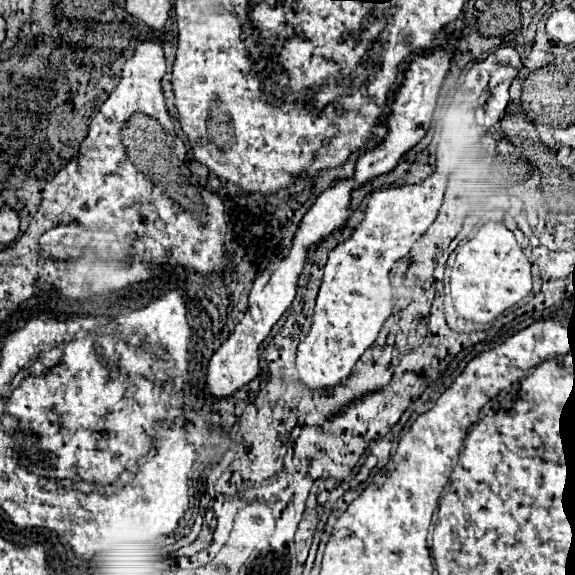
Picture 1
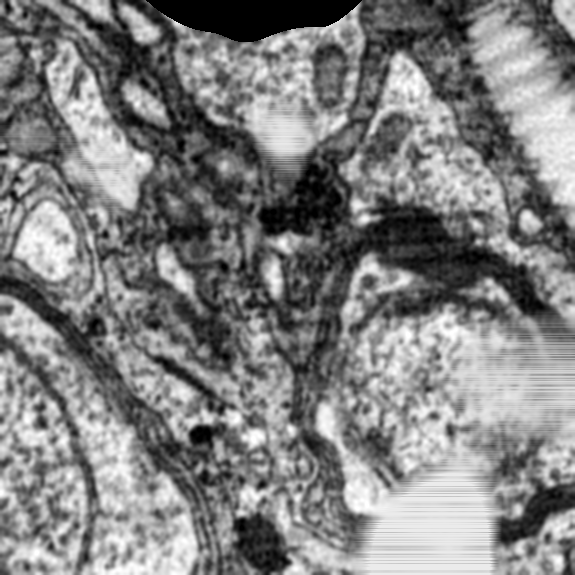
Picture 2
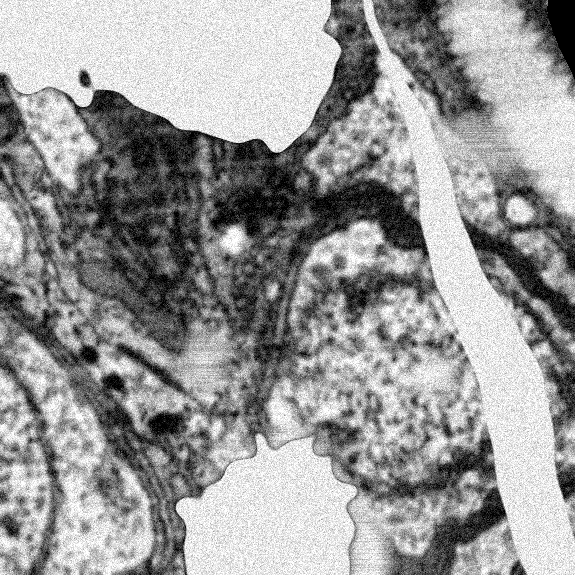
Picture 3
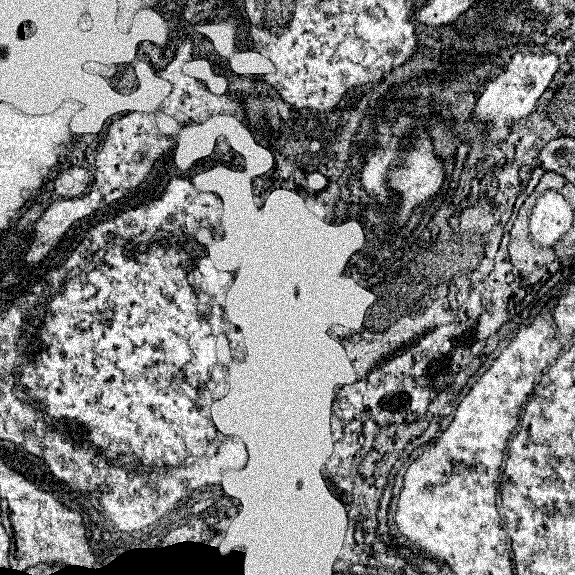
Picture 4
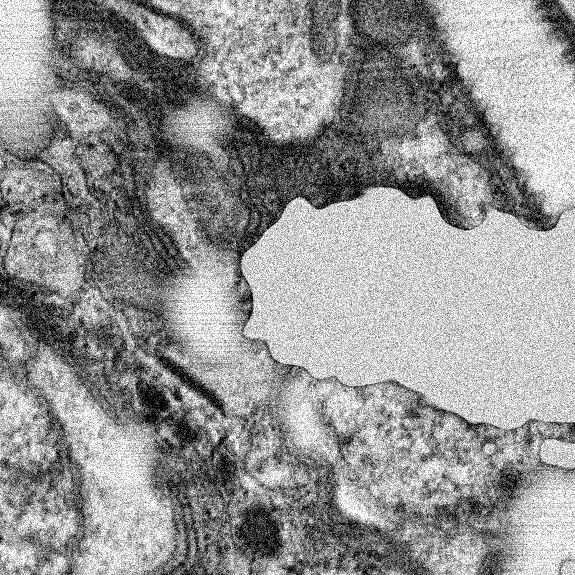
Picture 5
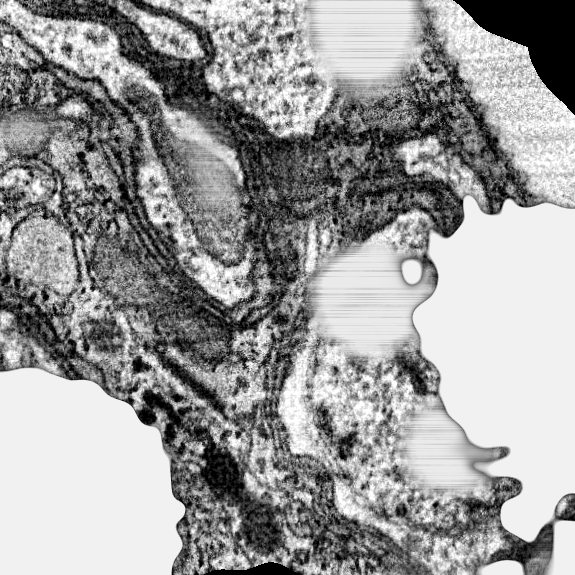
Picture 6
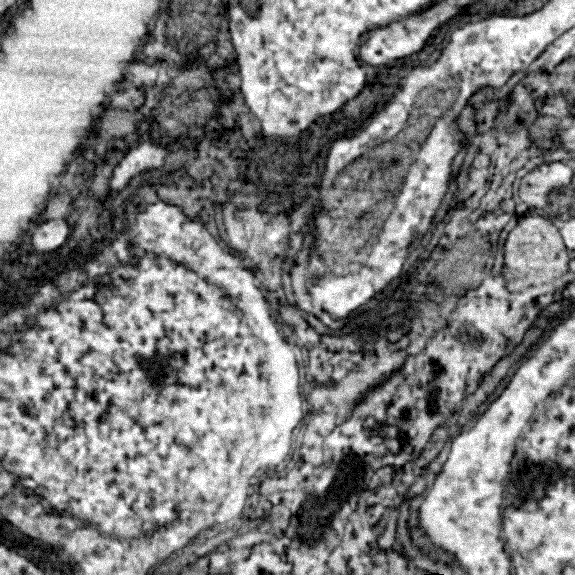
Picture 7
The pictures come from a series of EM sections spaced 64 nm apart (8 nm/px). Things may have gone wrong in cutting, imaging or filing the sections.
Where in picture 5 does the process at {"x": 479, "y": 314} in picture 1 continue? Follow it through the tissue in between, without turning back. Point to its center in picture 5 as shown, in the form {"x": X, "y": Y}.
{"x": 46, "y": 245}

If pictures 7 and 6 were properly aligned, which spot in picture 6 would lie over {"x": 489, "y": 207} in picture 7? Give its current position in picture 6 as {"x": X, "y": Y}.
{"x": 85, "y": 207}

